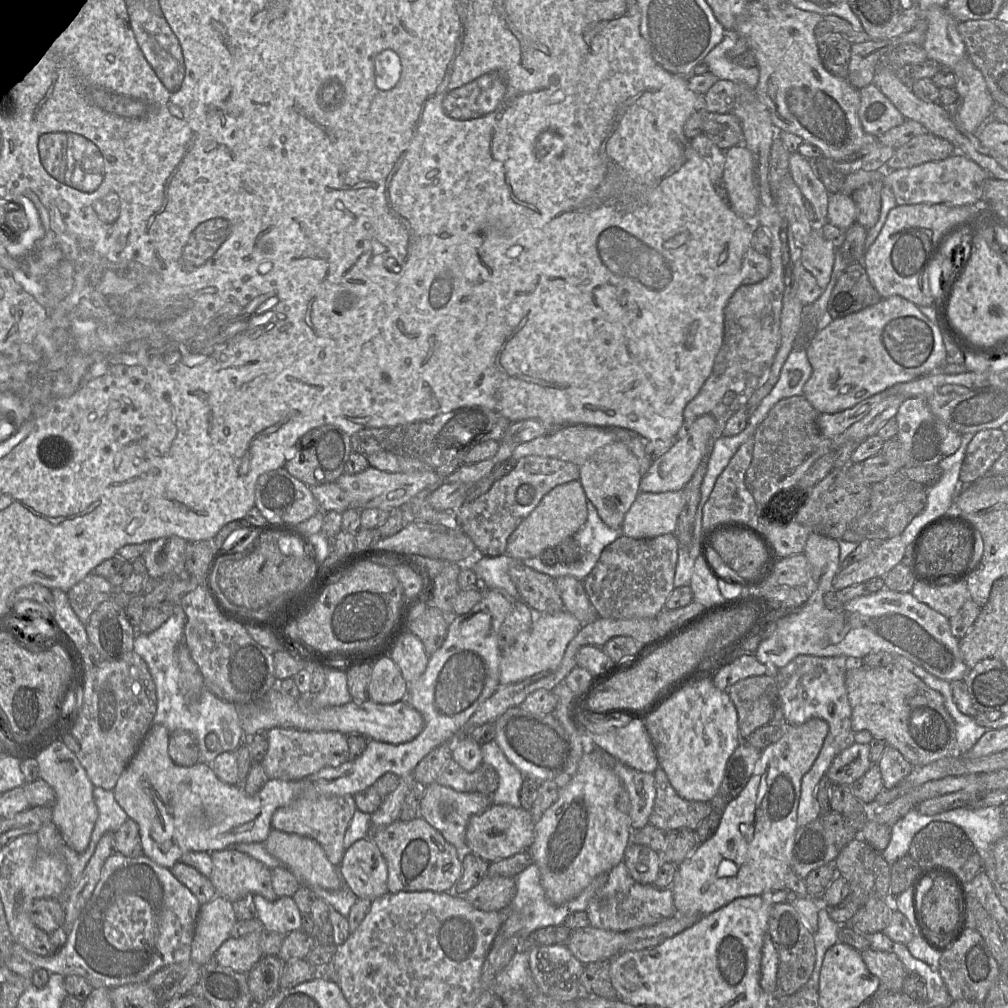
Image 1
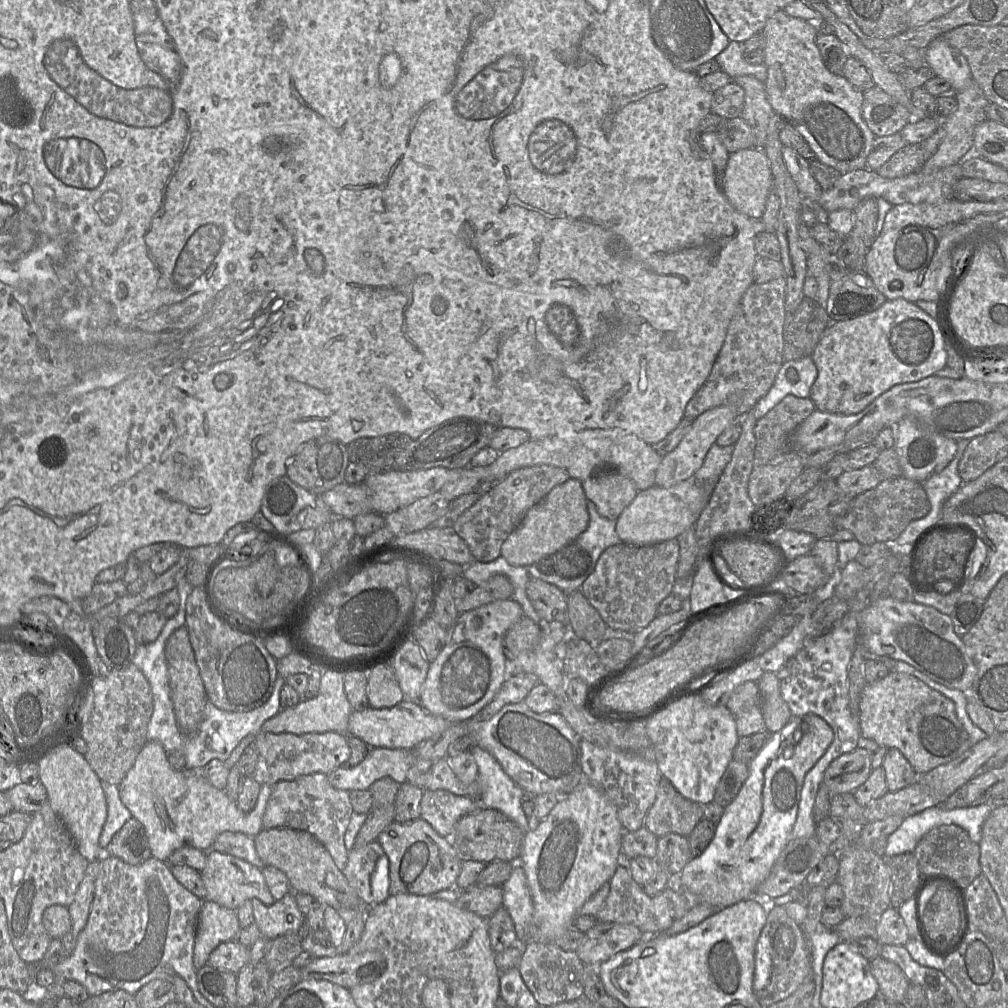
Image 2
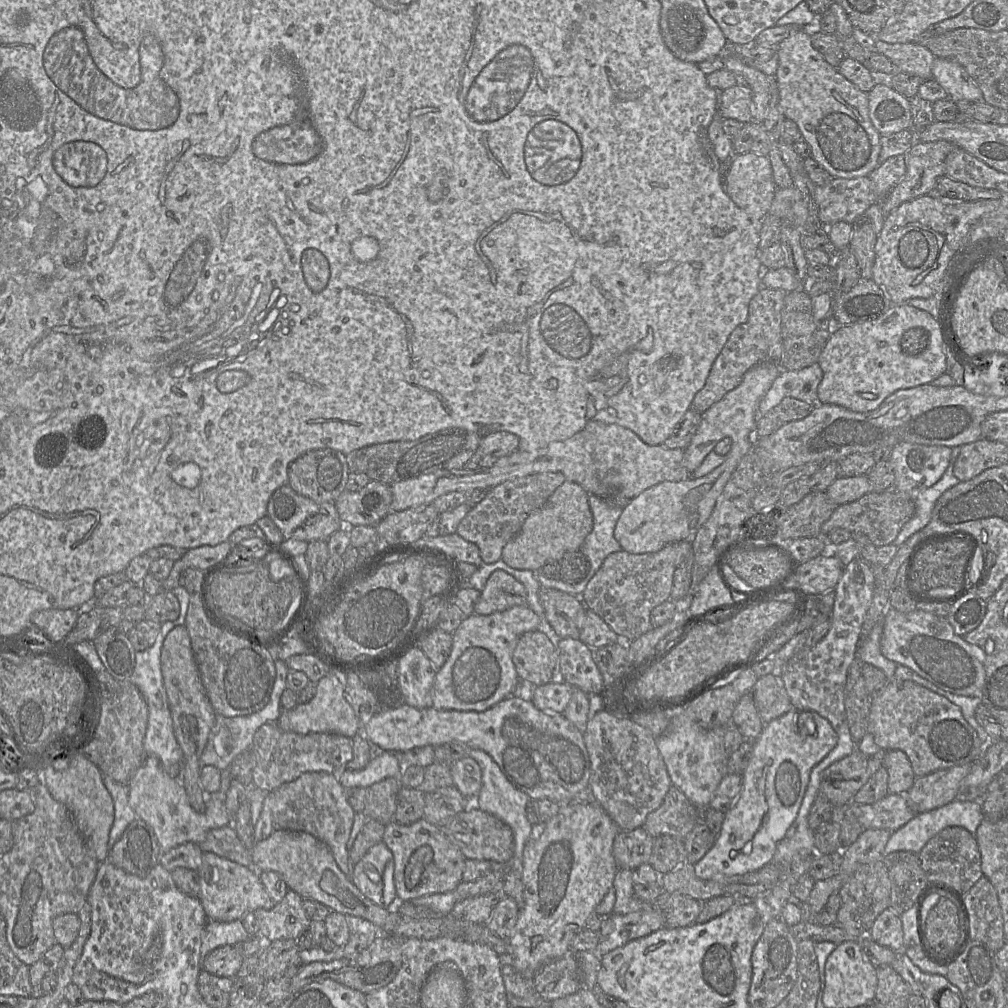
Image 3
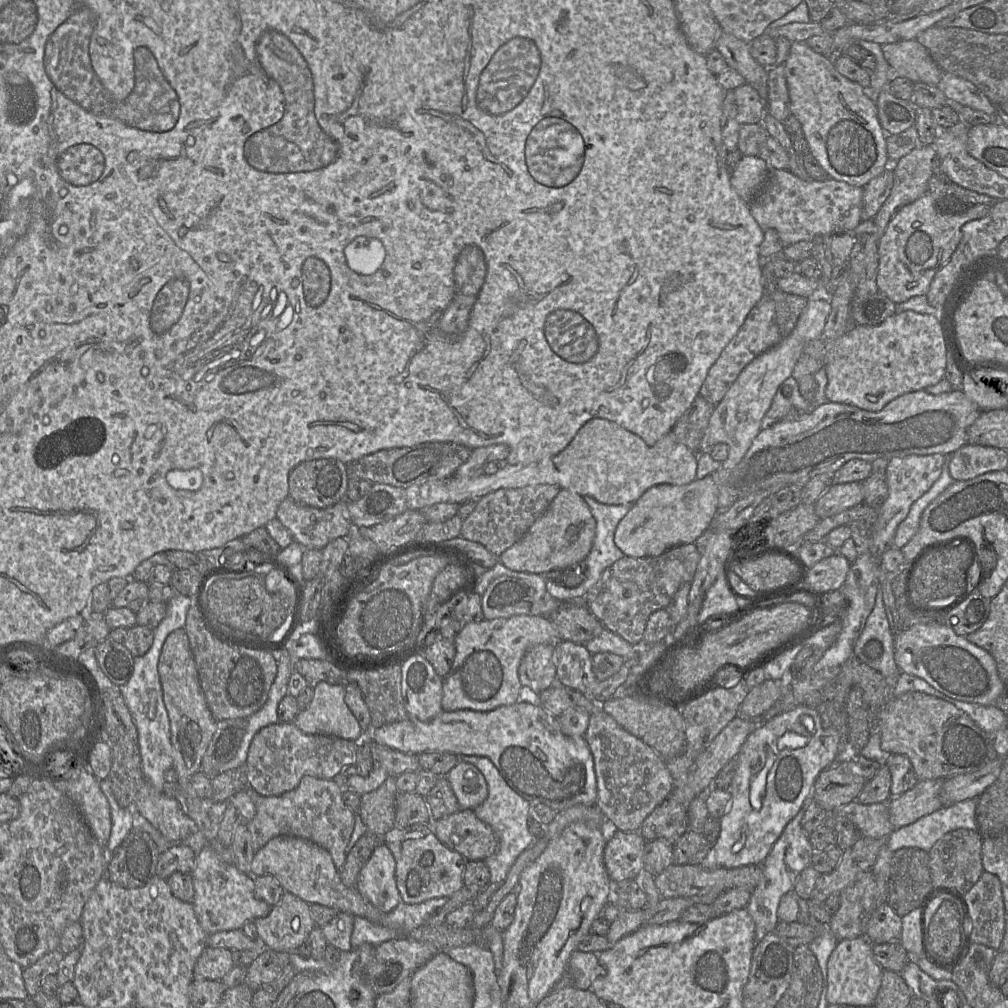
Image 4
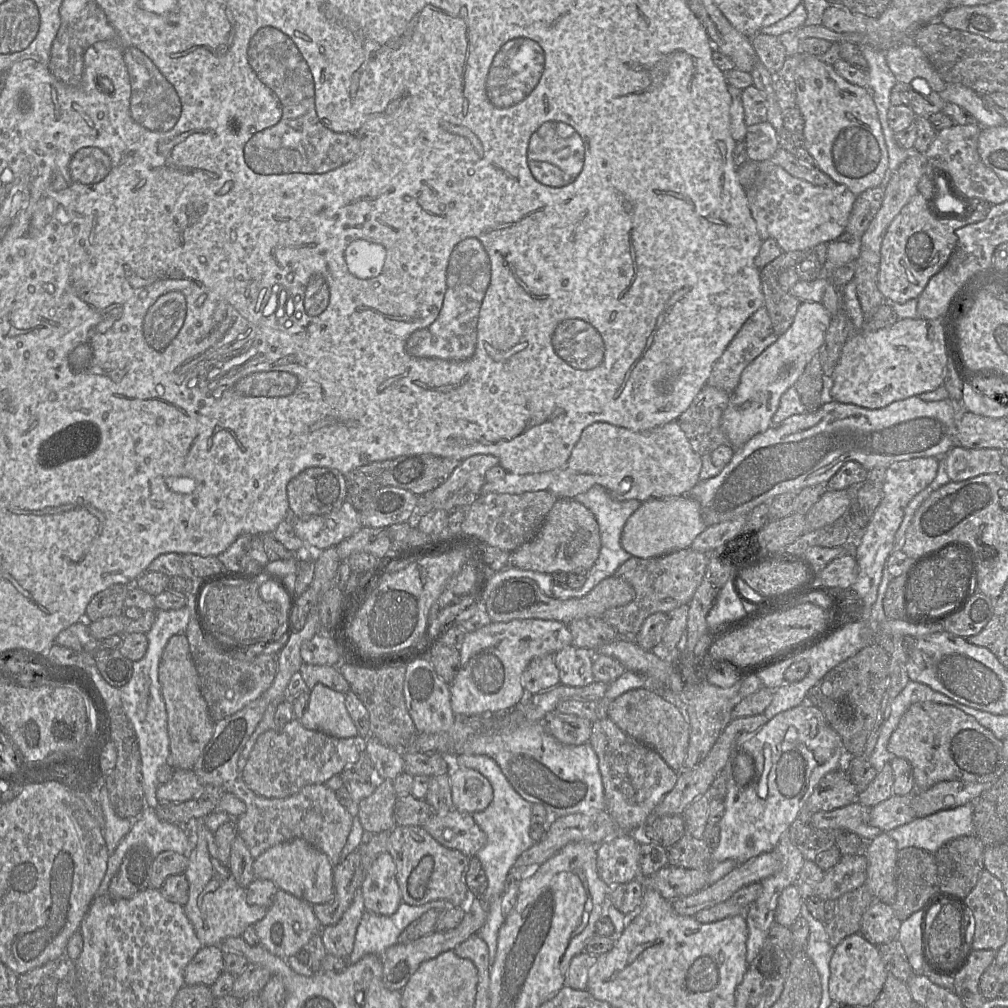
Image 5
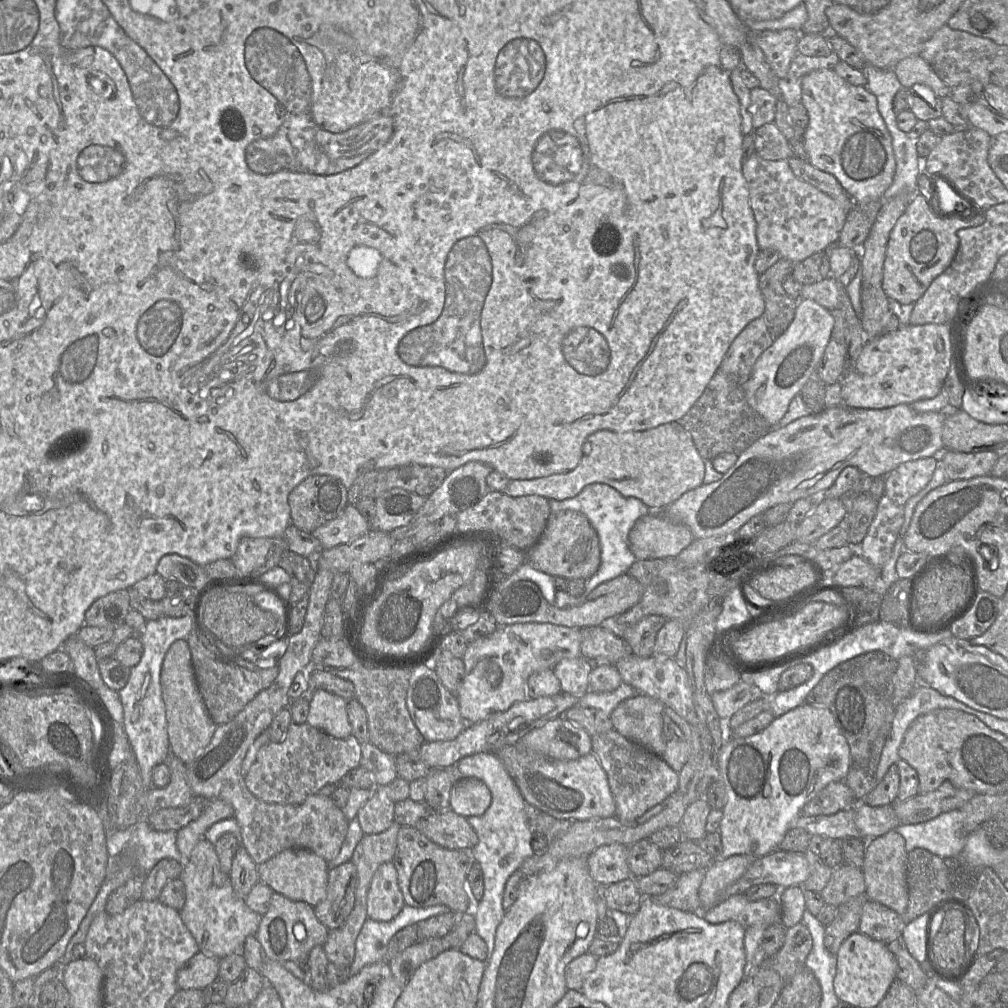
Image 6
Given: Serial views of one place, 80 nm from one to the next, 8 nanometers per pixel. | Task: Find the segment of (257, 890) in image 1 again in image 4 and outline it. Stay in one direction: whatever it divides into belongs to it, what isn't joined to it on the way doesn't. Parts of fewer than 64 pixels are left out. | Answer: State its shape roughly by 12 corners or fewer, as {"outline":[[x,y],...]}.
{"outline":[[210,846],[191,875],[207,935],[241,929],[271,909],[254,877]]}

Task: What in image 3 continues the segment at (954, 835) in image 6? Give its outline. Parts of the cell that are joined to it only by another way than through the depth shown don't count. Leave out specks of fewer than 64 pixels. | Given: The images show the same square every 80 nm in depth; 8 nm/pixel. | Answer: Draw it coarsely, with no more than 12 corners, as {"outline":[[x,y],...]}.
{"outline":[[956,799],[892,832],[884,856],[918,854],[947,827],[976,837],[980,801]]}

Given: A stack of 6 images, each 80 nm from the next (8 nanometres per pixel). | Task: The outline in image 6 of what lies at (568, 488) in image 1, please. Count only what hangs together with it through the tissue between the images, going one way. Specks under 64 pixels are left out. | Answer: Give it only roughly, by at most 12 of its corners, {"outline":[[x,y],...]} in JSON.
{"outline":[[551,514],[526,562],[553,577],[588,579],[601,562],[583,514]]}

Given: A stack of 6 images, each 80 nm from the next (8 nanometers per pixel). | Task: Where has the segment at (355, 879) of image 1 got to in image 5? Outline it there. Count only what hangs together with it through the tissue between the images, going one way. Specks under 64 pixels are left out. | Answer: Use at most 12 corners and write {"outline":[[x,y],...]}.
{"outline":[[380,854],[364,875],[365,910],[394,914],[402,902],[396,865]]}

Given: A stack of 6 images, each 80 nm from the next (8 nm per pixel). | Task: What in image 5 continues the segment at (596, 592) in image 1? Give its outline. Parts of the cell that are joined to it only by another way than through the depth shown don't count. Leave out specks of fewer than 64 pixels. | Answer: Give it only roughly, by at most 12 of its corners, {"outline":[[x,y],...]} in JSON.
{"outline":[[691,547],[631,556],[613,576],[634,599],[604,621],[635,639],[645,619],[689,604],[708,557]]}

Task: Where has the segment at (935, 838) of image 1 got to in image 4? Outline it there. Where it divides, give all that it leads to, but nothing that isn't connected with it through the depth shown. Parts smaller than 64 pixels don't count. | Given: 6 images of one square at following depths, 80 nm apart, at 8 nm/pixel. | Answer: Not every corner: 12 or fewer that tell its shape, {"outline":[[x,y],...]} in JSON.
{"outline":[[965,828],[928,851],[934,888],[964,896],[983,870],[982,837]]}

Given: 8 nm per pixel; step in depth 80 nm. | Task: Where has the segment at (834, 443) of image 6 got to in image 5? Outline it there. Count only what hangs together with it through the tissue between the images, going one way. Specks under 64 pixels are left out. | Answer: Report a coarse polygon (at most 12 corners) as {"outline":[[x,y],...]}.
{"outline":[[950,398],[837,401],[772,424],[686,495],[706,526],[946,454]]}

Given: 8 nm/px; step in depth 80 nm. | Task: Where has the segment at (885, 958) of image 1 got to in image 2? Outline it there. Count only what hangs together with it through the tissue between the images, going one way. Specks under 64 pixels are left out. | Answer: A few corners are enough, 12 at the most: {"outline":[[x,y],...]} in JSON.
{"outline":[[882,956],[870,968],[878,996],[904,1003],[910,982],[901,968]]}

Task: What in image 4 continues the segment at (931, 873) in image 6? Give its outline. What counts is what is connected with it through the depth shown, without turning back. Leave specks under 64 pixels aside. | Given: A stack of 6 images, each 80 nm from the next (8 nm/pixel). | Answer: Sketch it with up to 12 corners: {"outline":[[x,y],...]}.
{"outline":[[928,851],[893,852],[887,903],[902,918],[936,890]]}

